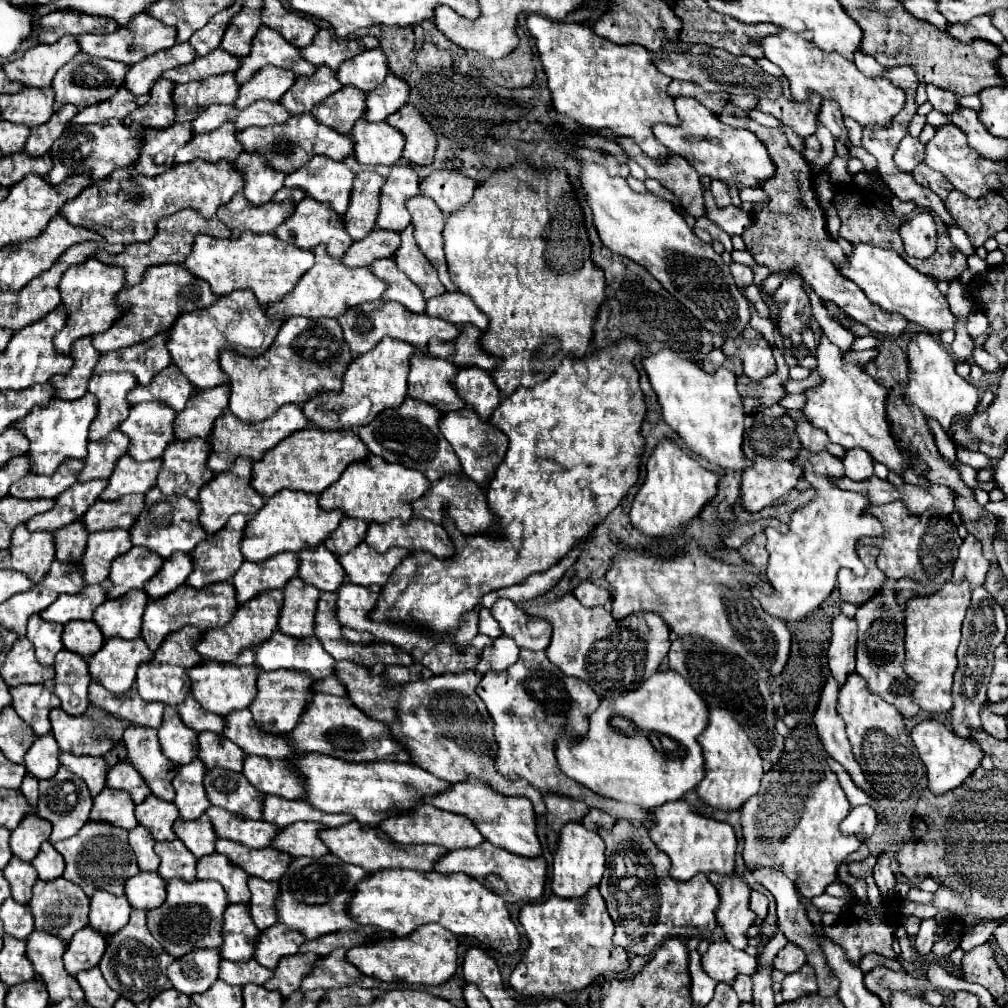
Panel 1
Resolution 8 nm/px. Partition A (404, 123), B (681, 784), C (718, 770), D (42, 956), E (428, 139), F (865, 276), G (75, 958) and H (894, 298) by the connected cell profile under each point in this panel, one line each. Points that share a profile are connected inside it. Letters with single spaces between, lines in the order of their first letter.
A E
B
C
D
F H
G

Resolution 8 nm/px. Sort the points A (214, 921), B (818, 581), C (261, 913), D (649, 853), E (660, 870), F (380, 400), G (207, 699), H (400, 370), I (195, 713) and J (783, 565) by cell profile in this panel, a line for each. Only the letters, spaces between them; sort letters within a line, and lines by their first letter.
A
B J
C
D E
F H
G
I

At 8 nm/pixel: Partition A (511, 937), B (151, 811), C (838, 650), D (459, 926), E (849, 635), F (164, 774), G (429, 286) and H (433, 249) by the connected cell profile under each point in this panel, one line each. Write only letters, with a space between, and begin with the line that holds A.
A D
B
C E
F
G
H

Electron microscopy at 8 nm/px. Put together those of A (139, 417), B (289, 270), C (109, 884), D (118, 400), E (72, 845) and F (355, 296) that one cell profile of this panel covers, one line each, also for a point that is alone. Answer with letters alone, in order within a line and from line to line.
A
B
C E
D
F

